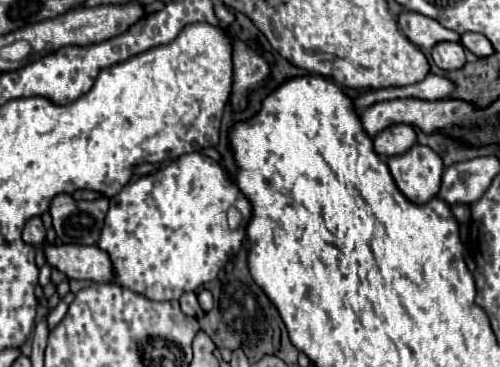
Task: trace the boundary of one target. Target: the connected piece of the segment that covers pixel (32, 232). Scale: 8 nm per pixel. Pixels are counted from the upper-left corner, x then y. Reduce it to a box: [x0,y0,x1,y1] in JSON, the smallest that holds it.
[22,217,46,245]

